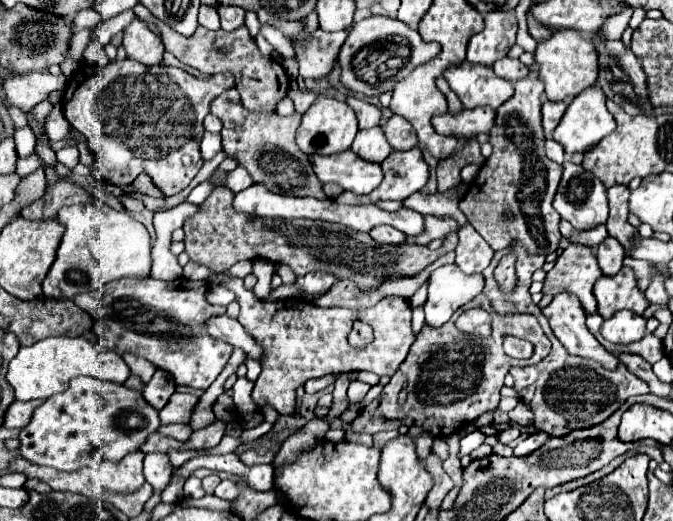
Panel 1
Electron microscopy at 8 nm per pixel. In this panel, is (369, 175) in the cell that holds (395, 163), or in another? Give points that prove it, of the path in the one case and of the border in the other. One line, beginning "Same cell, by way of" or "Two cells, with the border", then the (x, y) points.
Two cells, with the border (344, 191), (352, 191), (358, 193), (359, 195), (370, 194), (372, 190), (375, 190), (382, 183), (384, 173), (381, 167), (381, 163)

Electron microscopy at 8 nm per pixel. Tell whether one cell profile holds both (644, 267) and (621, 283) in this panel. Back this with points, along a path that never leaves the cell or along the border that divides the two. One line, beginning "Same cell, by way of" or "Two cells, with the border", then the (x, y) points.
Two cells, with the border (623, 266), (630, 267), (632, 268), (632, 270), (634, 270), (634, 272), (636, 273), (639, 289), (641, 289), (641, 291), (645, 293)

